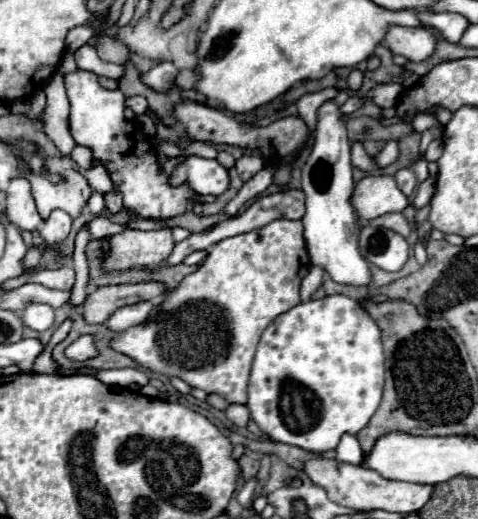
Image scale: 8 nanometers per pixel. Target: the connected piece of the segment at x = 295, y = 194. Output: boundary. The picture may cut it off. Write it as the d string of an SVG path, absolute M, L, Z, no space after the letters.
M285 189L285 191L279 191L279 193L275 193L275 195L261 197L261 199L257 199L245 213L235 215L235 217L231 217L231 219L225 219L225 221L213 225L211 229L193 233L189 239L177 243L175 249L173 249L173 253L169 255L169 261L167 261L167 263L169 263L169 265L183 263L183 259L185 259L189 253L197 251L197 249L209 249L211 245L215 245L215 243L219 243L219 241L223 241L223 239L227 239L227 237L235 237L235 235L239 235L239 233L253 231L253 229L263 227L263 225L267 225L267 223L271 223L271 221L275 221L275 219L301 219L303 215L305 215L305 195L303 195L301 189Z

